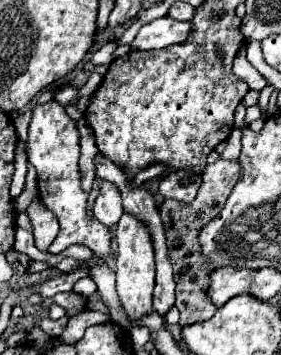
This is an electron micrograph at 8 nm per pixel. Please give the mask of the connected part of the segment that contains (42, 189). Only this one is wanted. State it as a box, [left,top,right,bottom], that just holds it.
[28,101,112,257]

